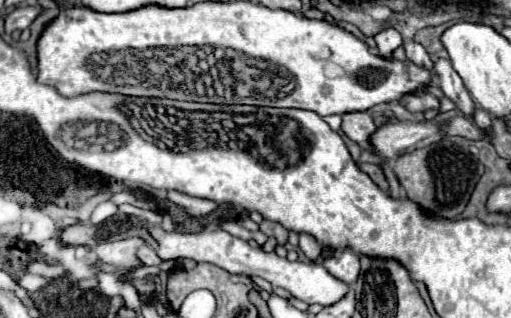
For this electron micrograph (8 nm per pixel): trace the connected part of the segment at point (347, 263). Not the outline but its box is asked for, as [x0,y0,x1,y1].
[323,249,359,285]

